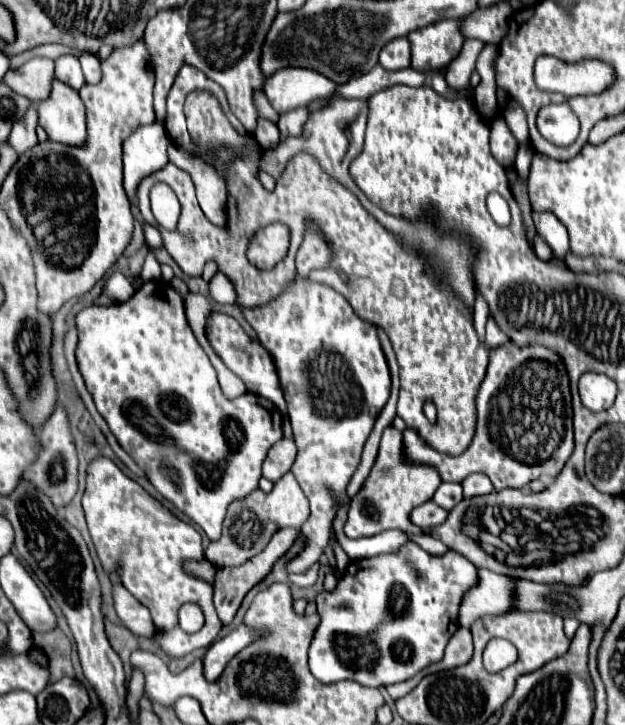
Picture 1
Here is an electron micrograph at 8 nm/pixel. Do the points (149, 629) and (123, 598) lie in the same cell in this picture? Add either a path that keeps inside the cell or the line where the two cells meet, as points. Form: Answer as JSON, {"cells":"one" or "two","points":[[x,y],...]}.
{"cells":"one","points":[[134,624]]}

